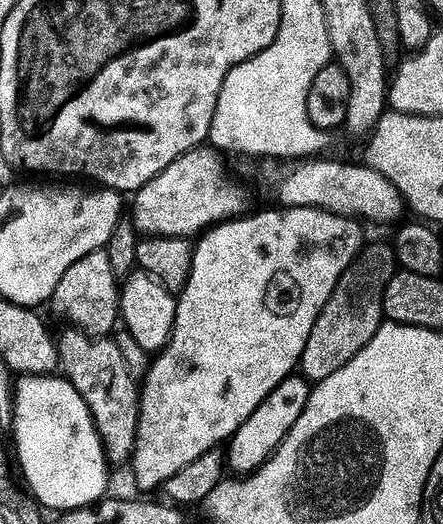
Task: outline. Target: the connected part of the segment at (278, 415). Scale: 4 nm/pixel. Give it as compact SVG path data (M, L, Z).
M302 376L287 378L281 384L277 384L277 388L273 388L273 392L261 404L261 408L257 408L257 412L253 412L253 416L249 416L245 424L241 424L241 428L229 443L231 451L228 449L225 454L230 469L232 466L239 473L236 475L252 475L274 456L285 436L293 428L293 424L301 420L301 412L305 412L309 404L312 389L312 383Z

